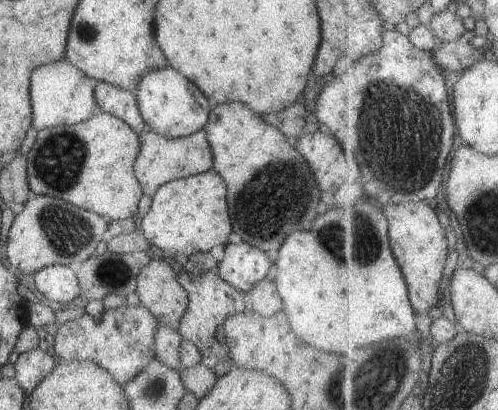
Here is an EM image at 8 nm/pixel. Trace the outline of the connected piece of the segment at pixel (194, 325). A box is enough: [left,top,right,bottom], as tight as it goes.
[177,271,245,369]

